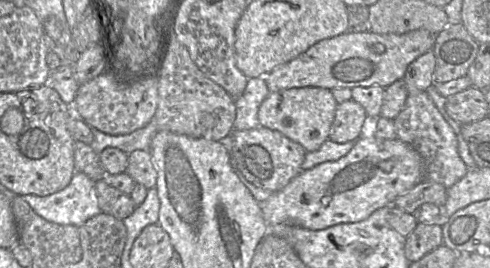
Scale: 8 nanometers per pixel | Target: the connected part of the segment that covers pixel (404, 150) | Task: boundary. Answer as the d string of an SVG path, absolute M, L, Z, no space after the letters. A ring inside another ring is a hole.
M359 137L348 154L338 160L323 162L302 170L285 187L271 193L264 202L260 202L260 205L268 225L292 224L310 230L322 230L341 223L365 220L376 210L392 205L398 196L423 180L425 180L424 161L413 147L398 139Z

